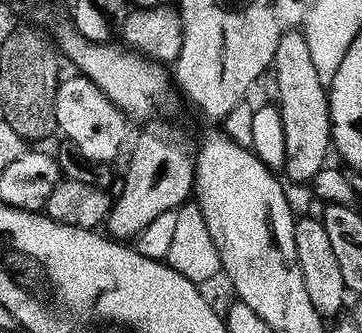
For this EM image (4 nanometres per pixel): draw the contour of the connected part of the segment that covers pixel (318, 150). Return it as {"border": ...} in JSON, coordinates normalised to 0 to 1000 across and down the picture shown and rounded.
{"border":[[[804,90],[776,105],[757,153],[751,228],[754,216],[768,282],[762,318],[776,342],[776,387],[785,390],[787,486],[779,505],[801,538],[848,550],[898,502],[917,411],[906,270],[876,231],[834,93]]]}

